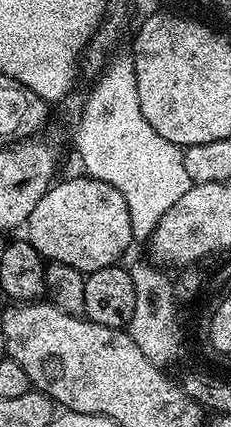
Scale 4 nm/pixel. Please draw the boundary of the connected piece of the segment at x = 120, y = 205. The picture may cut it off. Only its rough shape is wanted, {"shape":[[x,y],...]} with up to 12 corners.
{"shape":[[57,181],[26,225],[47,261],[83,274],[135,241],[123,193]]}

